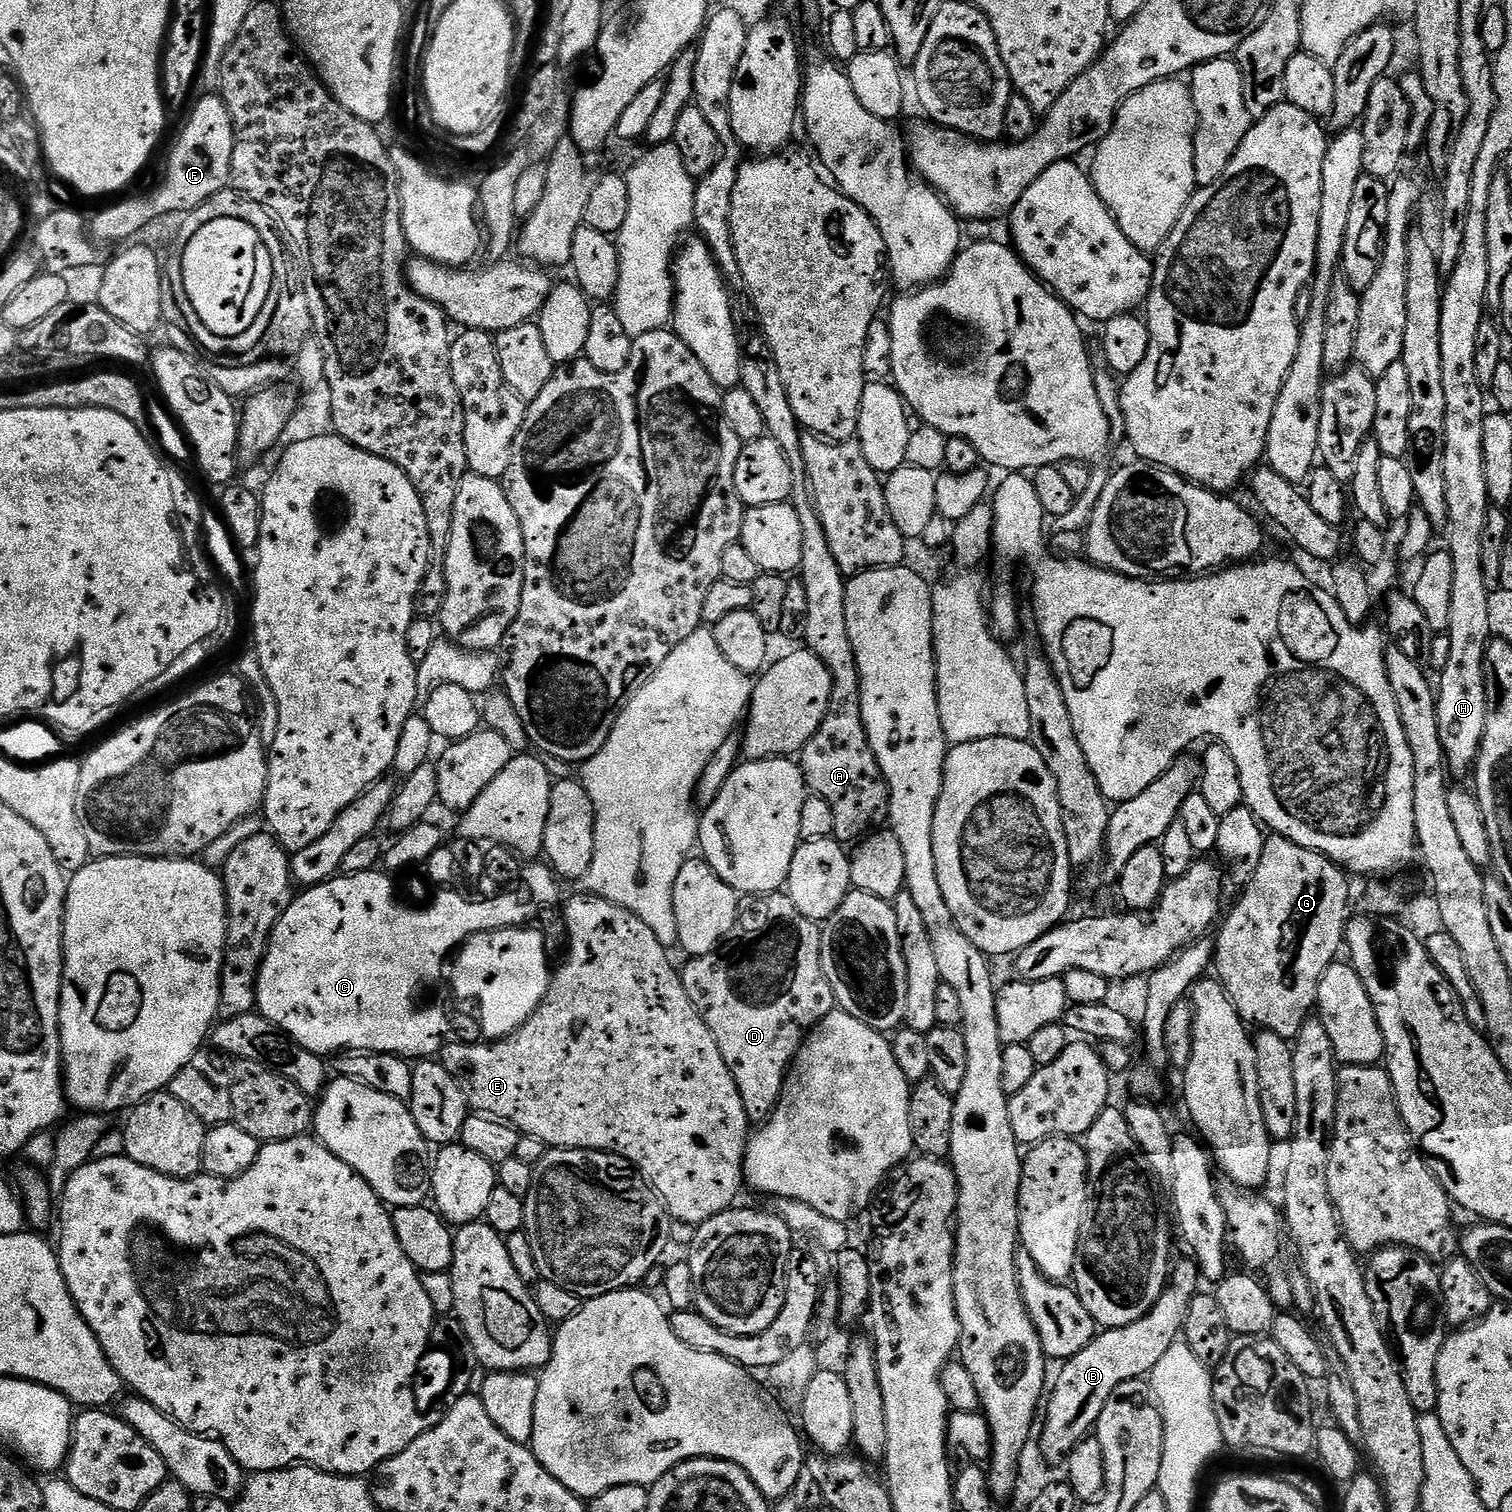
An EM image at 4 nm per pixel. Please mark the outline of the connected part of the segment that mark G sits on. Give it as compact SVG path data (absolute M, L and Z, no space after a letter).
M1275 834L1269 835L1264 842L1262 850L1262 858L1258 862L1258 870L1254 870L1254 874L1248 879L1248 883L1243 885L1240 901L1232 908L1232 913L1223 917L1222 923L1219 925L1218 931L1214 936L1214 972L1218 977L1220 985L1226 990L1226 994L1230 998L1232 1005L1238 1010L1238 1014L1244 1020L1245 1025L1251 1026L1256 1030L1273 1032L1283 1038L1283 1040L1292 1042L1300 1032L1300 1027L1310 1019L1310 1013L1316 1007L1316 995L1318 994L1318 982L1322 978L1322 974L1326 974L1326 970L1331 964L1337 963L1339 954L1346 944L1346 933L1348 931L1348 921L1350 913L1348 913L1348 880L1343 868L1339 864L1335 864L1330 858L1326 858L1320 852L1310 850L1306 846L1298 846L1294 842L1290 842L1284 836Z

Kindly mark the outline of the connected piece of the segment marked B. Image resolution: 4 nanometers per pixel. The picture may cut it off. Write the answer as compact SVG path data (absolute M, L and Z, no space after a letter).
M1185 1258L1180 1265L1178 1264L1171 1269L1170 1286L1164 1289L1163 1294L1160 1295L1158 1302L1150 1312L1146 1313L1142 1318L1138 1318L1138 1322L1130 1322L1130 1326L1109 1328L1101 1331L1078 1354L1074 1354L1068 1360L1063 1361L1061 1368L1064 1369L1057 1374L1056 1385L1053 1388L1051 1385L1050 1395L1046 1400L1046 1411L1042 1416L1044 1429L1041 1432L1039 1429L1038 1432L1038 1441L1042 1454L1045 1455L1050 1465L1063 1465L1067 1461L1070 1450L1074 1450L1076 1443L1095 1429L1098 1418L1102 1414L1102 1406L1106 1406L1106 1402L1110 1402L1110 1394L1114 1394L1114 1390L1118 1390L1118 1386L1122 1382L1130 1382L1131 1380L1147 1377L1154 1370L1154 1366L1161 1361L1162 1354L1165 1354L1166 1350L1170 1350L1172 1344L1177 1343L1181 1339L1184 1323L1186 1322L1186 1314L1190 1310L1190 1302L1192 1297L1197 1295L1198 1292L1196 1283L1201 1283L1202 1277L1195 1260Z

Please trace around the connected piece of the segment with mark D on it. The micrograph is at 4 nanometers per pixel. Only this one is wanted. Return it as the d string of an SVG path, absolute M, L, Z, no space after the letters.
M783 891L752 894L741 903L728 939L710 954L691 957L688 965L679 971L682 986L686 986L690 1002L694 1002L694 1010L706 1022L706 1030L714 1034L714 1042L718 1042L722 1062L726 1062L726 1070L730 1070L742 1094L753 1125L763 1124L768 1113L775 1110L788 1069L808 1033L837 1007L836 995L820 961L820 929L821 925L801 914Z

